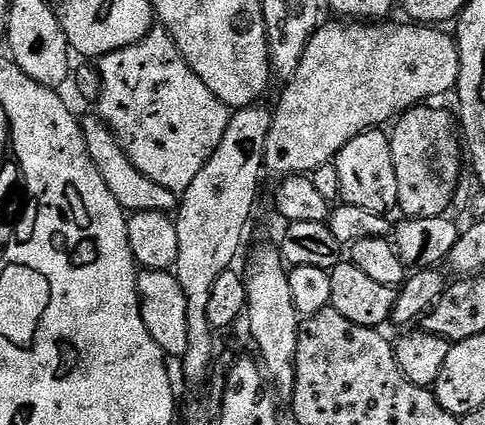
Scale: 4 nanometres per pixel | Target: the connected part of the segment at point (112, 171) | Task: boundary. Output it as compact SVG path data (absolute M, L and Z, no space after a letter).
M93 116L93 118L87 119L85 117L82 125L86 148L90 152L90 160L94 160L102 180L106 180L106 188L110 188L114 200L118 200L118 204L123 210L132 214L162 212L171 215L177 209L177 191L162 188L162 184L154 184L154 180L150 180L150 176L138 172L138 168L134 168L134 164L130 164L130 156L126 156L126 152L120 147L120 141L114 136L114 132L103 118Z

